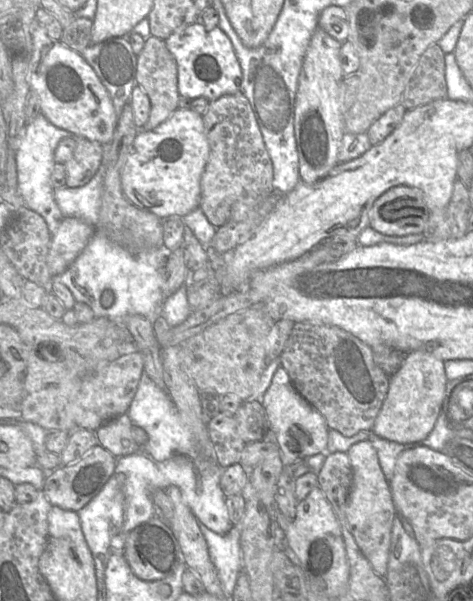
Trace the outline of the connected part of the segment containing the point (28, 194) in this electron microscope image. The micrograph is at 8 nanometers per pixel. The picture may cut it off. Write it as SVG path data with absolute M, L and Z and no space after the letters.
M42 113L28 123L19 140L16 150L16 166L18 192L24 206L38 213L46 222L50 234L54 234L64 218L54 200L54 188L51 185L51 174L54 168L54 153L58 143L68 137L74 137L69 131L62 130L51 124Z

